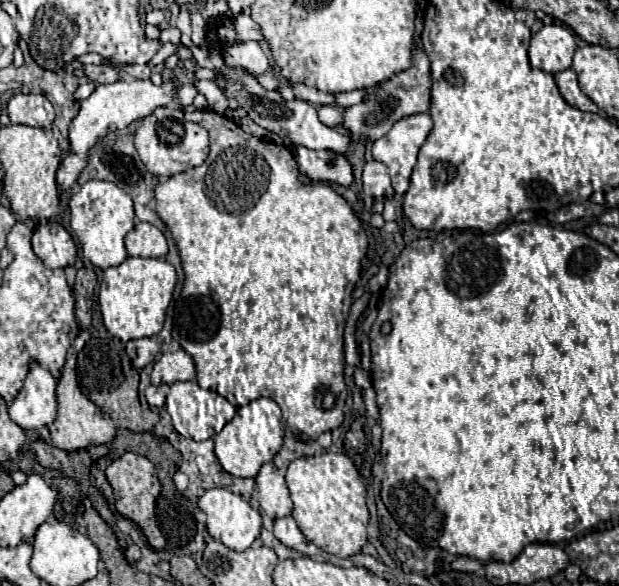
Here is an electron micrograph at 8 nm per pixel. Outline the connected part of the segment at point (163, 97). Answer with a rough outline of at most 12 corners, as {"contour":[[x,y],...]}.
{"contour":[[174,82],[98,84],[70,124],[70,154],[56,170],[74,188],[108,132],[172,106]]}

